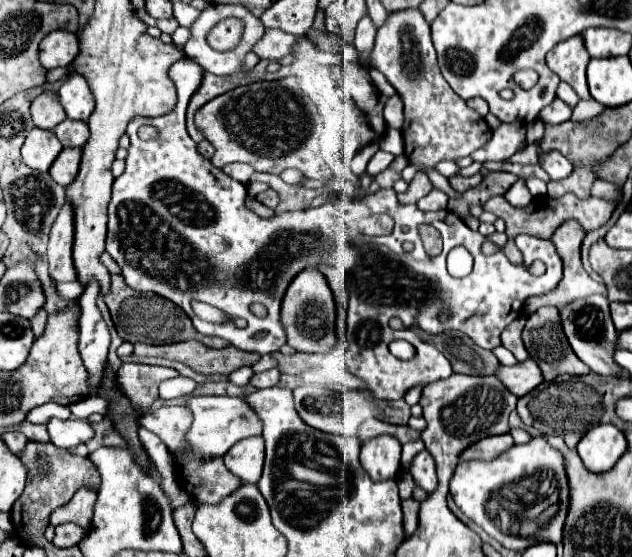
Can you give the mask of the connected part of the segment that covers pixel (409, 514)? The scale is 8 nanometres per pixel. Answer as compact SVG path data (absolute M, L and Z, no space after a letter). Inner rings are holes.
M414 498L402 500L402 512L404 512L404 532L406 538L414 534L414 530L418 528L418 508L420 504Z

